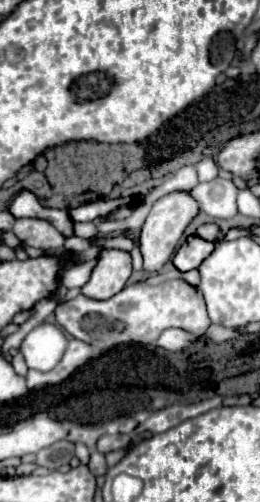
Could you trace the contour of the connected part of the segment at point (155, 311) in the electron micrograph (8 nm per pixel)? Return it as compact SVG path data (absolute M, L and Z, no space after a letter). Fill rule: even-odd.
M182 278L166 280L164 284L150 286L141 282L126 285L122 292L112 296L110 300L90 300L86 296L76 296L70 302L64 302L56 308L56 322L68 334L88 344L94 344L102 350L108 350L116 344L124 342L140 342L154 344L160 338L160 332L166 328L184 328L196 336L202 336L210 326L210 318L206 316L206 304L202 294L186 284ZM132 288L132 290L130 290ZM86 318L98 318L96 328L86 326Z

